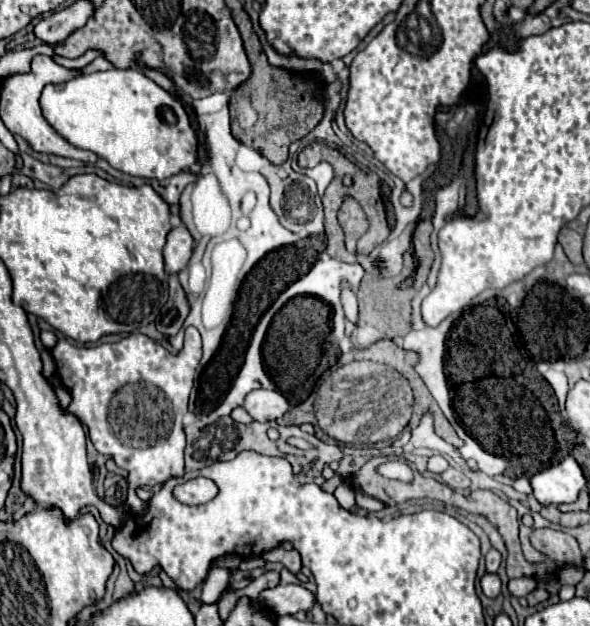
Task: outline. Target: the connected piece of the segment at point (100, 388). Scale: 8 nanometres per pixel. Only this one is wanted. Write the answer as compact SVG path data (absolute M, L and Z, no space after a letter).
M195 327L185 329L185 343L177 355L169 353L165 347L141 333L127 335L117 343L101 343L95 347L77 347L69 339L59 339L59 343L51 349L51 355L55 359L59 379L73 397L67 411L77 415L79 421L85 421L89 429L89 439L93 441L95 449L103 455L109 455L117 463L117 467L127 471L127 504L131 512L143 515L147 511L147 502L136 495L137 487L157 487L169 477L183 477L185 433L181 427L181 419L183 413L187 413L195 367L201 359L199 331Z

